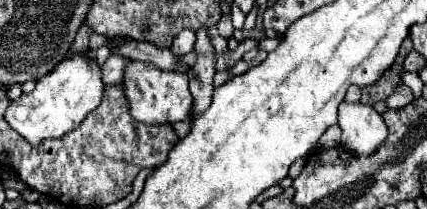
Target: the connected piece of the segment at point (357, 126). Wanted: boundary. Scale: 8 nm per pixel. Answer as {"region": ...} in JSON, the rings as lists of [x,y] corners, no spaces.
{"region":[[[343,101],[339,105],[339,127],[343,131],[341,145],[353,155],[373,155],[389,135],[383,117],[363,103]]]}

